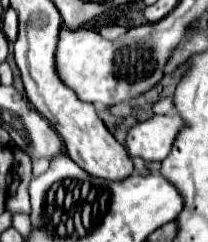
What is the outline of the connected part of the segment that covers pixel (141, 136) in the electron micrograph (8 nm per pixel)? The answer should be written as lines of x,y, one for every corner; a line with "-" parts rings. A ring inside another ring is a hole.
152,115
146,121
136,123
126,137
126,149
130,157
142,157
144,161
164,161
170,153
178,133
186,127
186,121
174,115

